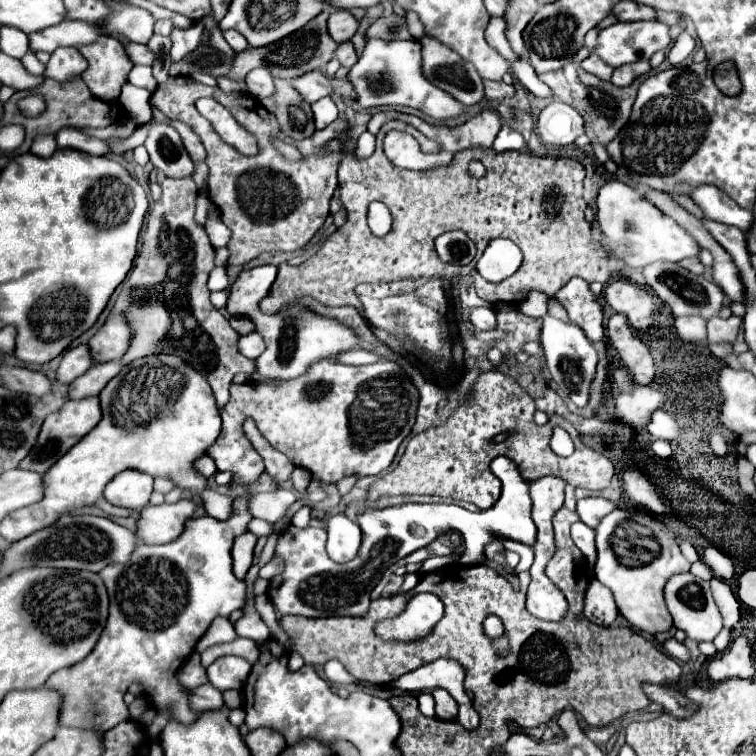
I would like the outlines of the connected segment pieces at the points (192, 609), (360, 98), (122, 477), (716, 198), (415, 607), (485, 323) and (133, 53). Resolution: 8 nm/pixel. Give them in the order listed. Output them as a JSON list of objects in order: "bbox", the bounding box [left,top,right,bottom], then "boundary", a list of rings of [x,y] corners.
[{"bbox":[45,493,253,733],"boundary":[[[243,493],[233,501],[233,513],[225,521],[211,519],[209,515],[197,517],[187,521],[185,531],[179,539],[167,543],[167,545],[145,545],[139,543],[131,559],[123,565],[107,565],[103,571],[99,571],[99,577],[103,579],[107,593],[109,593],[109,619],[107,625],[95,645],[95,649],[79,663],[71,667],[59,669],[55,675],[51,675],[45,683],[45,687],[51,687],[61,693],[61,725],[105,733],[125,721],[125,701],[123,695],[129,689],[131,683],[143,685],[145,693],[149,695],[149,701],[155,709],[165,711],[171,709],[173,721],[179,723],[195,723],[199,713],[193,713],[189,707],[189,693],[187,689],[175,679],[177,667],[191,655],[195,649],[195,643],[201,639],[201,635],[209,629],[211,621],[221,615],[229,617],[233,611],[243,609],[247,603],[247,585],[245,581],[239,581],[231,571],[231,547],[235,537],[243,535],[247,531],[249,521],[253,519],[249,513],[249,497],[251,493]]]},{"bbox":[347,39,463,119],"boundary":[[[371,39],[357,65],[347,73],[349,83],[355,89],[355,101],[359,107],[379,107],[379,105],[407,105],[427,113],[433,119],[455,119],[463,113],[463,105],[455,101],[447,91],[439,89],[425,79],[421,69],[421,43],[409,41],[381,41]]]},{"bbox":[103,469,153,509],"boundary":[[[135,469],[121,471],[117,477],[113,477],[107,487],[103,497],[119,507],[129,507],[129,509],[141,509],[149,503],[153,491],[153,477]]]},{"bbox":[691,185,751,233],"boundary":[[[699,185],[691,191],[691,199],[701,207],[707,219],[725,223],[725,225],[735,225],[747,233],[751,227],[751,211],[741,209],[727,193],[717,189],[715,185]]]},{"bbox":[375,593,443,641],"boundary":[[[419,593],[409,600],[405,613],[389,621],[379,621],[375,633],[391,641],[415,641],[425,637],[441,615],[443,603],[439,598],[431,593]]]},{"bbox":[469,307,497,331],"boundary":[[[471,307],[469,309],[469,321],[477,331],[489,331],[497,325],[493,307]]]},{"bbox":[125,43,155,65],"boundary":[[[131,43],[131,45],[127,45],[125,53],[127,53],[127,57],[131,57],[129,61],[131,61],[133,65],[151,65],[151,63],[155,61],[155,55],[153,55],[145,45],[135,45],[135,43]]]}]

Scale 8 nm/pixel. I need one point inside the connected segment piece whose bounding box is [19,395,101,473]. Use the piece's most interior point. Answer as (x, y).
(61, 430)

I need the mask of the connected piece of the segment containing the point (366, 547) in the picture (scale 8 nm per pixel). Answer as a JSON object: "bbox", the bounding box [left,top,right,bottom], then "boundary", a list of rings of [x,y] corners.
{"bbox":[267,457,535,617],"boundary":[[[497,457],[491,461],[491,471],[501,479],[503,483],[503,493],[501,499],[487,511],[467,511],[465,507],[459,505],[443,505],[443,503],[403,503],[397,507],[385,507],[385,509],[367,509],[361,511],[357,515],[357,523],[361,527],[363,533],[363,541],[359,547],[359,553],[353,561],[349,563],[335,563],[329,559],[327,551],[325,551],[325,541],[327,541],[327,531],[325,529],[315,529],[315,527],[305,527],[305,529],[297,529],[293,525],[289,525],[283,533],[279,533],[277,545],[275,545],[275,555],[283,559],[283,571],[273,577],[269,581],[269,591],[267,597],[271,599],[271,603],[275,605],[275,609],[279,609],[281,615],[305,615],[305,617],[359,617],[365,615],[369,609],[369,593],[371,589],[379,583],[383,571],[393,565],[395,561],[403,559],[405,555],[413,553],[417,549],[423,548],[435,540],[439,534],[449,531],[459,531],[465,539],[465,565],[475,565],[477,559],[483,557],[483,549],[489,541],[495,539],[495,535],[499,537],[507,537],[519,543],[527,543],[533,545],[535,543],[535,523],[531,516],[532,500],[529,494],[529,481],[525,481],[519,473],[519,467],[515,461],[511,461],[509,457]]]}

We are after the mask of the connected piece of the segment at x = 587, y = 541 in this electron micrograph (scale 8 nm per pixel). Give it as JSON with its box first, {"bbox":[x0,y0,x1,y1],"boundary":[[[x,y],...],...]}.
{"bbox":[571,523,597,567],"boundary":[[[575,523],[571,527],[571,537],[575,541],[575,545],[581,549],[581,553],[585,555],[589,567],[595,565],[597,553],[595,553],[595,531],[591,527],[587,527],[585,523]]]}

